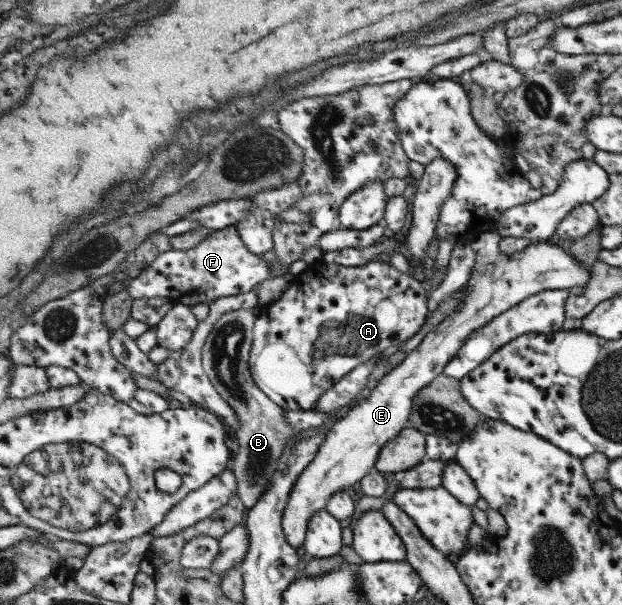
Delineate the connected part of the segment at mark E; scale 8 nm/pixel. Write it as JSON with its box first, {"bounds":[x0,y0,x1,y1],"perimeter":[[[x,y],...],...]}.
{"bounds":[282,229,592,547],"perimeter":[[[494,229],[480,233],[470,238],[471,245],[477,255],[477,264],[469,282],[469,291],[463,299],[463,303],[457,307],[457,311],[449,313],[443,323],[439,323],[434,332],[430,332],[421,343],[418,349],[413,350],[405,358],[405,361],[395,367],[389,375],[379,381],[379,385],[371,390],[369,397],[363,399],[354,407],[350,406],[344,419],[334,420],[330,424],[330,433],[327,435],[321,449],[319,449],[314,462],[307,467],[306,471],[299,477],[291,493],[290,501],[287,504],[282,526],[286,532],[286,540],[293,546],[304,547],[307,532],[310,529],[311,518],[316,513],[325,510],[327,502],[331,501],[339,490],[356,489],[364,478],[373,473],[379,454],[382,453],[383,447],[392,439],[398,437],[407,427],[409,427],[411,412],[414,409],[415,398],[419,391],[431,385],[439,375],[443,374],[451,360],[457,356],[458,351],[462,350],[463,345],[470,339],[477,329],[491,325],[493,321],[500,320],[501,315],[508,309],[525,301],[531,296],[537,295],[543,290],[569,289],[569,287],[585,286],[591,274],[592,267],[580,265],[578,260],[563,247],[562,244],[553,245],[545,241],[533,243],[523,251],[513,257],[501,254],[500,242],[504,238]]]}

